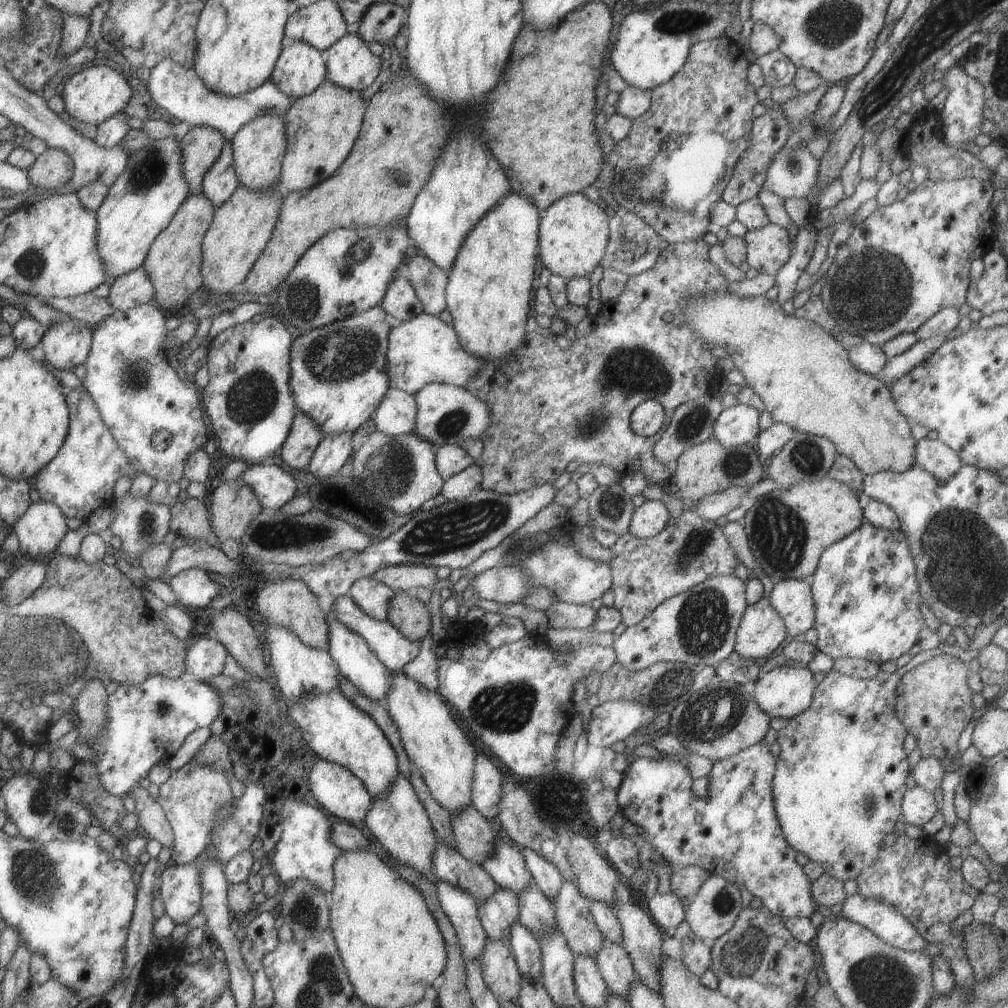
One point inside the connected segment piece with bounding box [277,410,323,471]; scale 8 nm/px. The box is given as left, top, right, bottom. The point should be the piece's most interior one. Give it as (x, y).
(303, 436)

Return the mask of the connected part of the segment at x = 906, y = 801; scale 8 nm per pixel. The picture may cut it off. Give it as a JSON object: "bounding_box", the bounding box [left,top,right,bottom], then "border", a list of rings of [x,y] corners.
{"bounding_box":[900,785,937,827],"border":[[[915,785],[906,789],[900,802],[900,813],[903,817],[903,826],[914,824],[922,827],[937,810],[937,802],[933,793]]]}

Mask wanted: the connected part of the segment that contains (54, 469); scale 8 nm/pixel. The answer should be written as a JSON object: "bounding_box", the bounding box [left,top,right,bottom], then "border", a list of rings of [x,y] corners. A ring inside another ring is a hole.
{"bounding_box":[31,387,137,521],"border":[[[64,387],[62,391],[65,404],[67,404],[69,409],[67,434],[57,454],[49,461],[49,464],[45,464],[37,472],[31,482],[41,501],[54,504],[65,518],[77,518],[80,521],[85,521],[98,506],[107,507],[113,505],[115,501],[113,489],[118,478],[126,476],[133,479],[137,476],[137,472],[127,462],[127,456],[119,448],[115,439],[111,436],[111,432],[107,430],[107,426],[103,424],[99,410],[97,410],[95,403],[85,388],[80,387],[77,390],[71,390],[71,388]]]}

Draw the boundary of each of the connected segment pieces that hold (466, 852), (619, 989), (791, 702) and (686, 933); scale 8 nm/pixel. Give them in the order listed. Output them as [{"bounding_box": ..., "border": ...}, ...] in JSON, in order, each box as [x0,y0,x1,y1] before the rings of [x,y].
[{"bounding_box":[450,806,501,865],"border":[[[465,806],[457,816],[450,816],[451,830],[459,854],[480,865],[493,854],[493,844],[501,831],[494,831],[490,822],[472,806]]]},{"bounding_box":[594,937,638,1000],"border":[[[603,937],[603,946],[595,952],[594,960],[611,994],[627,1000],[627,990],[631,990],[638,976],[623,947]]]},{"bounding_box":[754,666,816,718],"border":[[[780,666],[760,673],[754,682],[755,704],[769,718],[793,718],[809,708],[816,686],[809,668]]]},{"bounding_box":[672,920,711,977],"border":[[[685,920],[677,926],[672,936],[680,943],[682,961],[689,972],[700,977],[705,970],[711,968],[710,945],[697,938]]]}]

